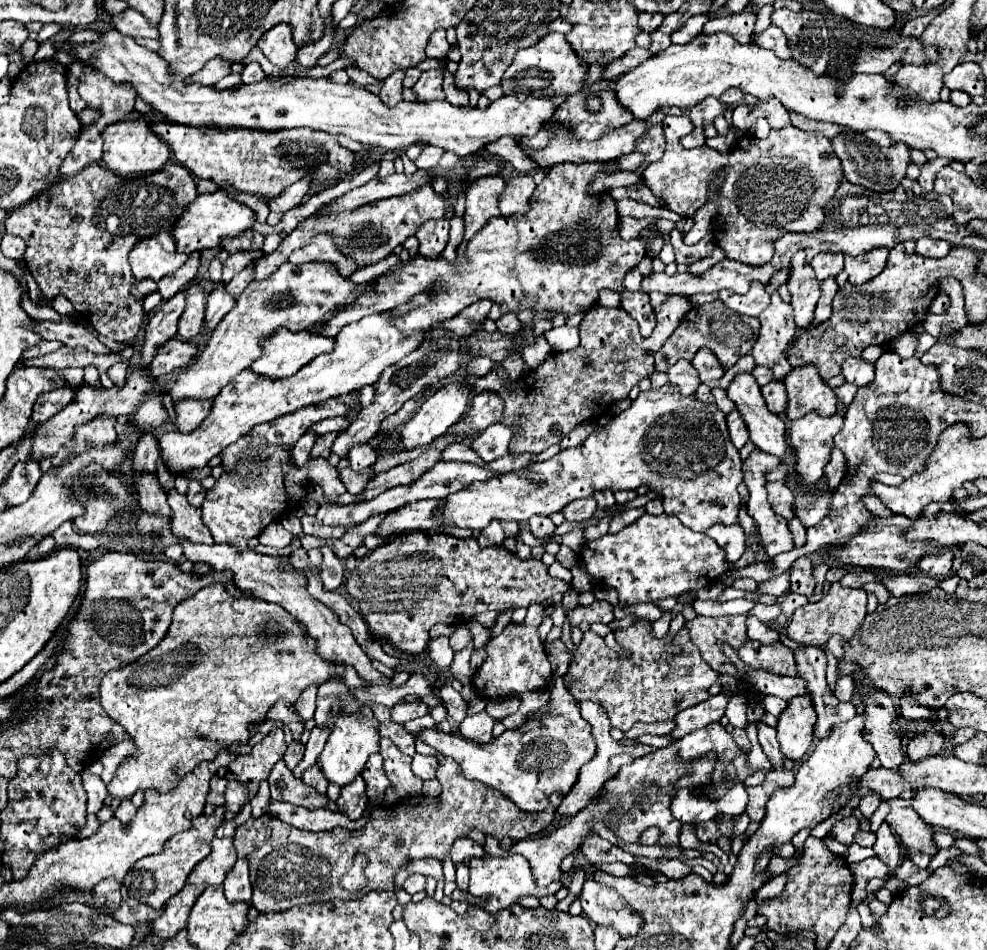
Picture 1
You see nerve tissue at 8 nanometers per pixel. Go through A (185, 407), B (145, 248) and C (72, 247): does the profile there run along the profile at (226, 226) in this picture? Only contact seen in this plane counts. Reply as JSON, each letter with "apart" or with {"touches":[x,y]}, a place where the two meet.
{"A":"apart","B":{"touches":[176,245]},"C":{"touches":[183,212]}}

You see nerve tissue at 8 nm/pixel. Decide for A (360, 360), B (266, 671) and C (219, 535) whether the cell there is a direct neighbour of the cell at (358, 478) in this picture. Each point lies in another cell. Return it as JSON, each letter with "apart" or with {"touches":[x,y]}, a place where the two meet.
{"A":"apart","B":"apart","C":{"touches":[341,480]}}

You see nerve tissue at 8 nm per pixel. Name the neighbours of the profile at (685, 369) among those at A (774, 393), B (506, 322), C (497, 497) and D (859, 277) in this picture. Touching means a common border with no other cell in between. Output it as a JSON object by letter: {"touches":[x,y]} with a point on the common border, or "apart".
{"A":"apart","B":"apart","C":{"touches":[679,389]},"D":"apart"}

